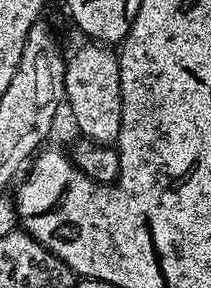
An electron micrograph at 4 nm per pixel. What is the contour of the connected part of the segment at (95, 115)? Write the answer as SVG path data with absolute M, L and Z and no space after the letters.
M85 43L78 53L69 54L66 63L65 104L78 124L81 136L93 139L100 145L117 142L122 122L122 92L120 91L120 67L118 53L105 43Z

